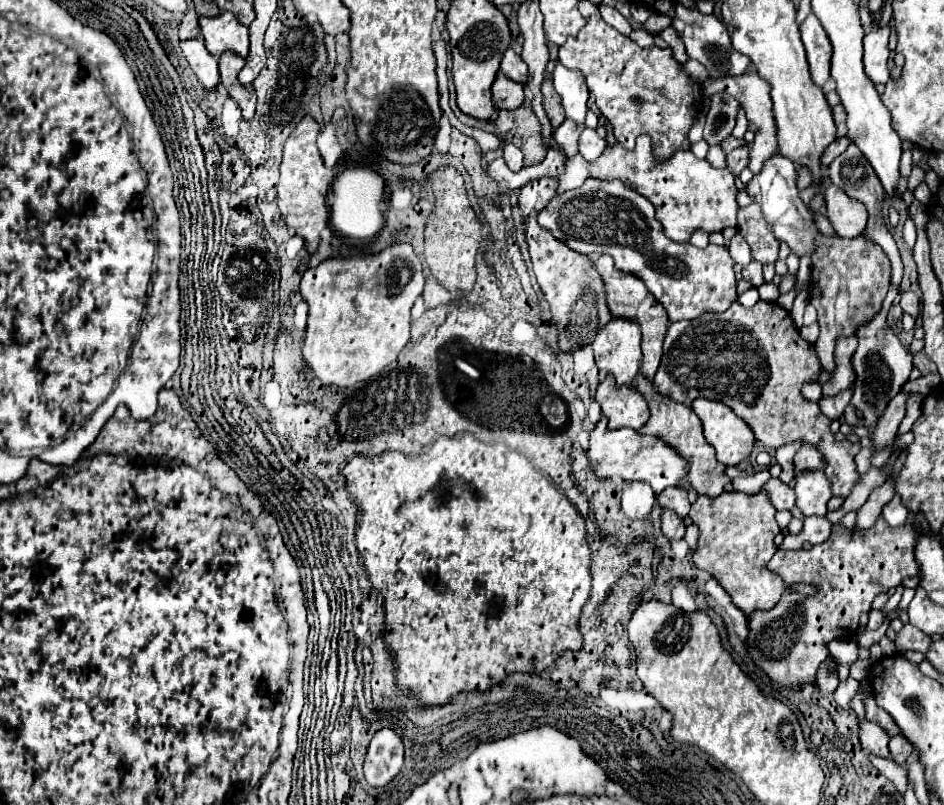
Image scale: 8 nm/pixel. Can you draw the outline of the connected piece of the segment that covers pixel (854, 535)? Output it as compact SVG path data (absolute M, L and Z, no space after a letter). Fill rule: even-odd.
M883 517L867 531L843 529L833 525L831 537L811 549L783 551L771 557L767 569L781 575L787 591L781 601L769 609L747 615L747 653L753 663L783 689L801 689L803 685L817 685L821 665L831 657L827 645L833 639L855 637L859 617L871 611L873 599L901 585L909 577L917 577L919 567L913 557L917 531L913 525L891 529ZM809 583L817 589L813 597L801 597L791 585Z

